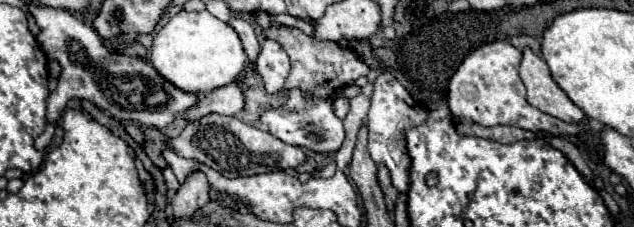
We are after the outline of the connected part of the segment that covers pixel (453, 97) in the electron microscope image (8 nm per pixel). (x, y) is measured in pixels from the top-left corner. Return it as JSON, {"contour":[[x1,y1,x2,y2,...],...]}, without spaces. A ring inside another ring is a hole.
{"contour":[[503,40,483,44,475,52,471,52,461,62,461,66,457,68,457,72,453,74,447,87,446,101,449,102,451,114,457,118,473,120,481,126,507,124,507,126,521,126,523,130,531,130,531,132,549,132,555,136,589,132,587,124,583,124,583,126,565,124,565,122,533,108,525,100,525,86,519,78,519,62,521,62,521,52]]}

